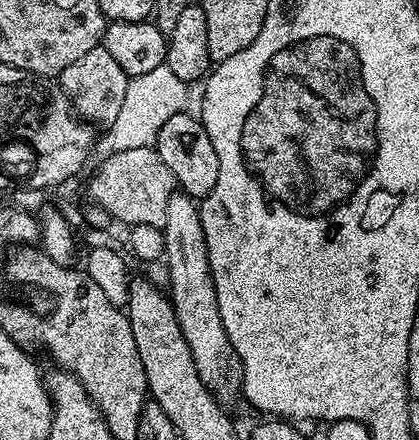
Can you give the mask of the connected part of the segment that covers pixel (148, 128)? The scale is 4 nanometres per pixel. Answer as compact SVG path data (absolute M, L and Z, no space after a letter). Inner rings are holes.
M165 64L155 67L155 71L147 71L147 75L129 78L127 96L123 98L123 107L116 117L104 130L105 138L98 140L95 145L96 152L101 155L127 151L131 147L144 145L156 146L159 127L171 119L171 115L186 112L189 101L190 86L183 79L178 79L171 72L171 67Z

